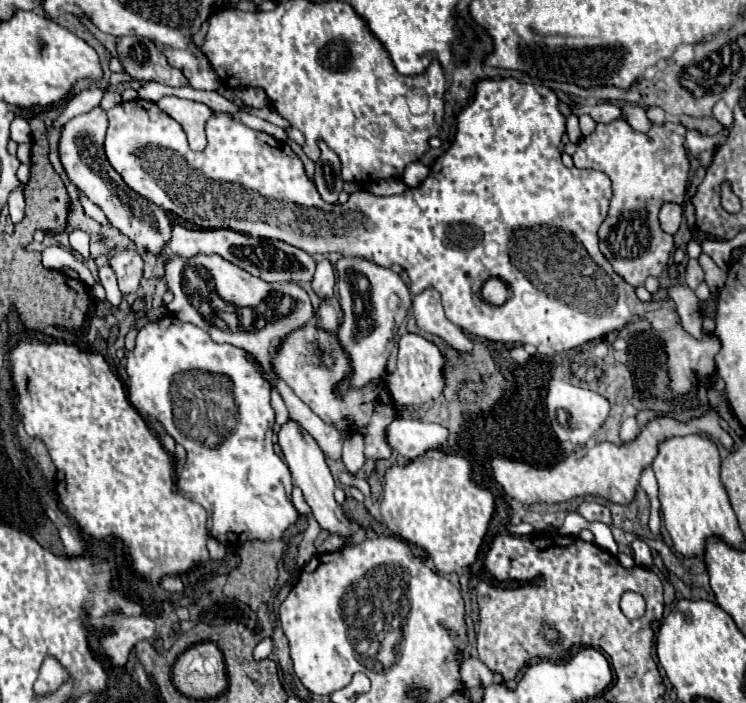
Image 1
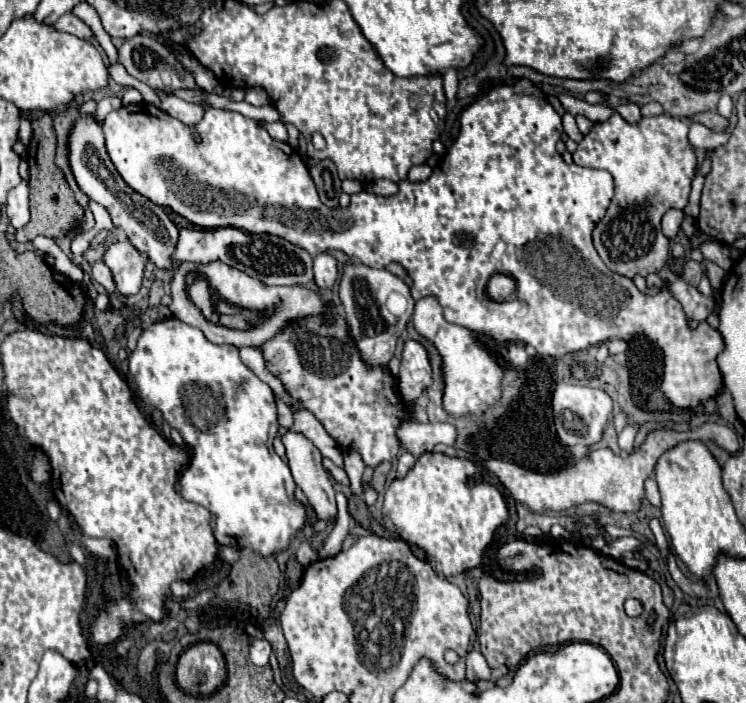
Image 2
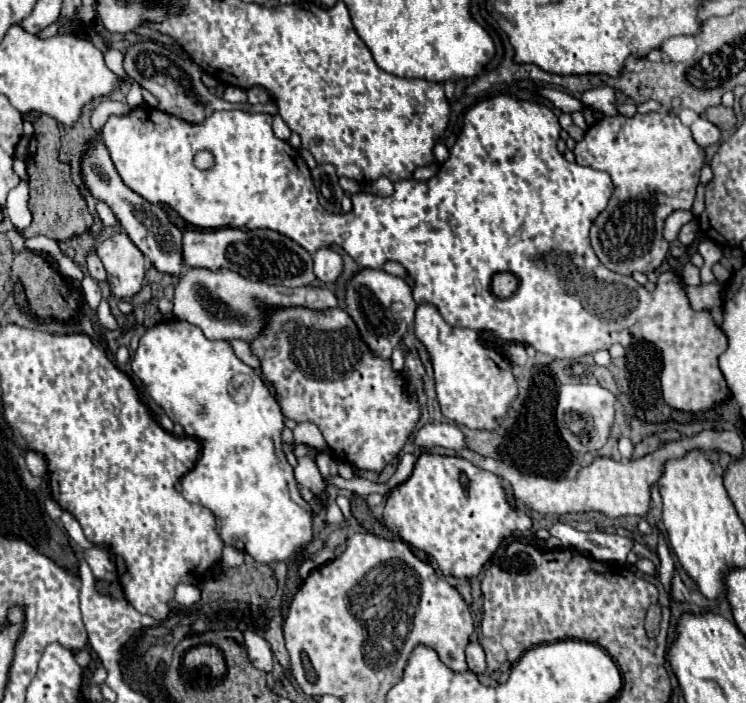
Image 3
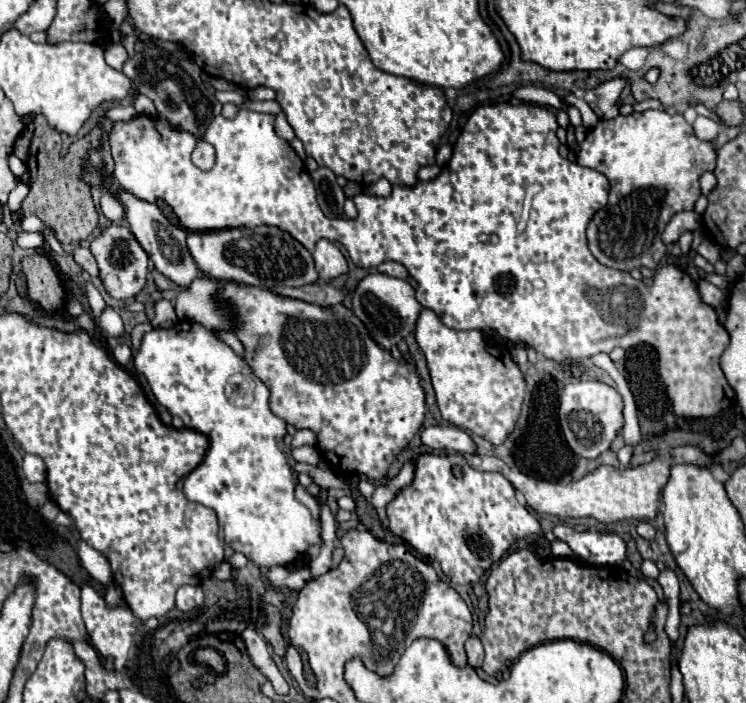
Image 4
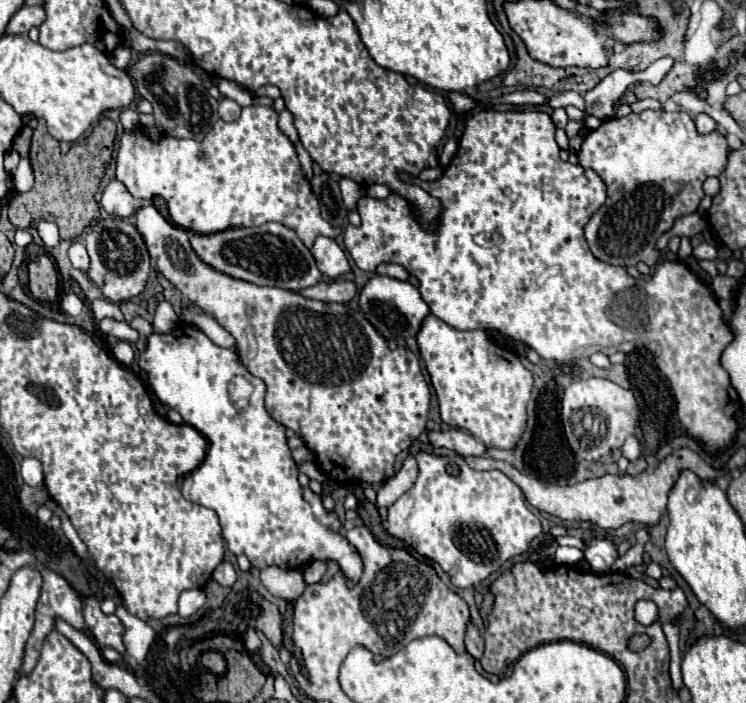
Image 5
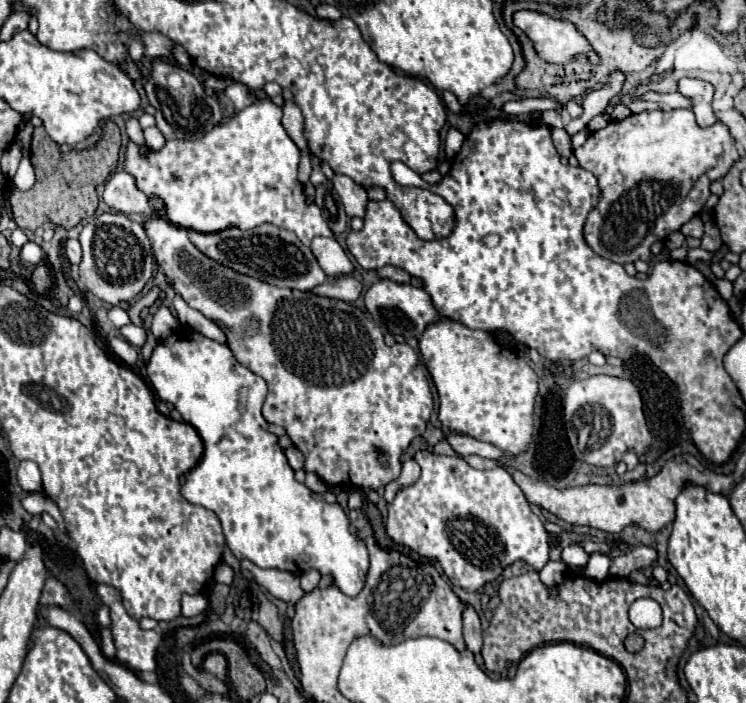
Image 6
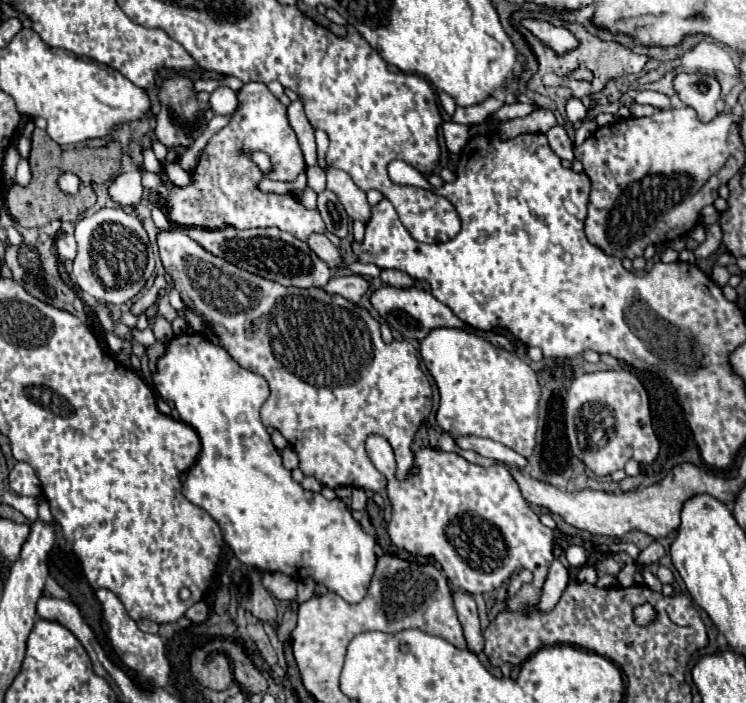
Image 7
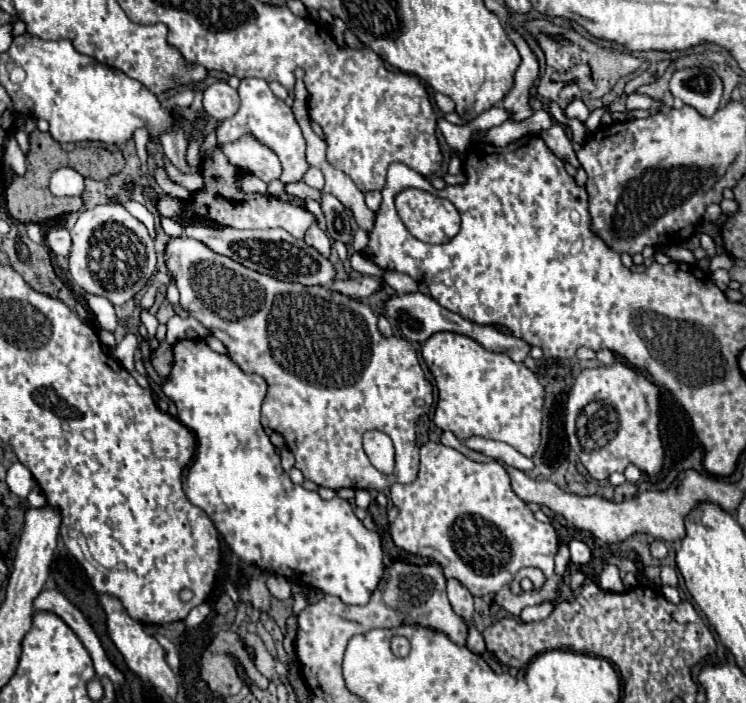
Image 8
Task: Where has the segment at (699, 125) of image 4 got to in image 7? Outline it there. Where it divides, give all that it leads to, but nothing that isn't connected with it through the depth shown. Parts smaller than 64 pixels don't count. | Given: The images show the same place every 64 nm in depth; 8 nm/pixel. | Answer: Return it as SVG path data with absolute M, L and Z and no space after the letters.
M678 74L674 78L676 96L690 108L696 110L700 122L716 118L714 102L720 98L720 84L712 76L704 74Z

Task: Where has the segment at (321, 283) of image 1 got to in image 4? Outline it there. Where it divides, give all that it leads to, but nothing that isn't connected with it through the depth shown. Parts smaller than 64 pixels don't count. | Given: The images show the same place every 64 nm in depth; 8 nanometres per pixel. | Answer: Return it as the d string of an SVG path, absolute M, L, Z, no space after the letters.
M320 240L314 250L314 262L316 262L316 272L324 282L330 282L344 274L348 270L346 258L342 252L330 242L330 240Z

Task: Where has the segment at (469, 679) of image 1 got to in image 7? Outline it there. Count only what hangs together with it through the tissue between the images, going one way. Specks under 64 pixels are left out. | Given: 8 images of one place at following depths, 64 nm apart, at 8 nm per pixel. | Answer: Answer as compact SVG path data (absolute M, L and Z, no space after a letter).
M458 592L458 594L454 594L454 604L456 604L460 624L464 628L464 638L468 642L468 650L474 654L482 652L484 640L482 640L482 632L480 632L480 620L478 620L478 610L476 610L474 598L470 594Z

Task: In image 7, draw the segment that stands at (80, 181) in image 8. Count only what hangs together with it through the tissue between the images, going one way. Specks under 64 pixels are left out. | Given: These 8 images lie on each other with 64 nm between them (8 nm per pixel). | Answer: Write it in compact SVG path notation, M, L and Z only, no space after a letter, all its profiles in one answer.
M62 174L60 178L58 178L58 186L60 186L60 190L64 190L64 192L76 192L78 190L78 186L80 186L80 180L74 176L74 174Z

